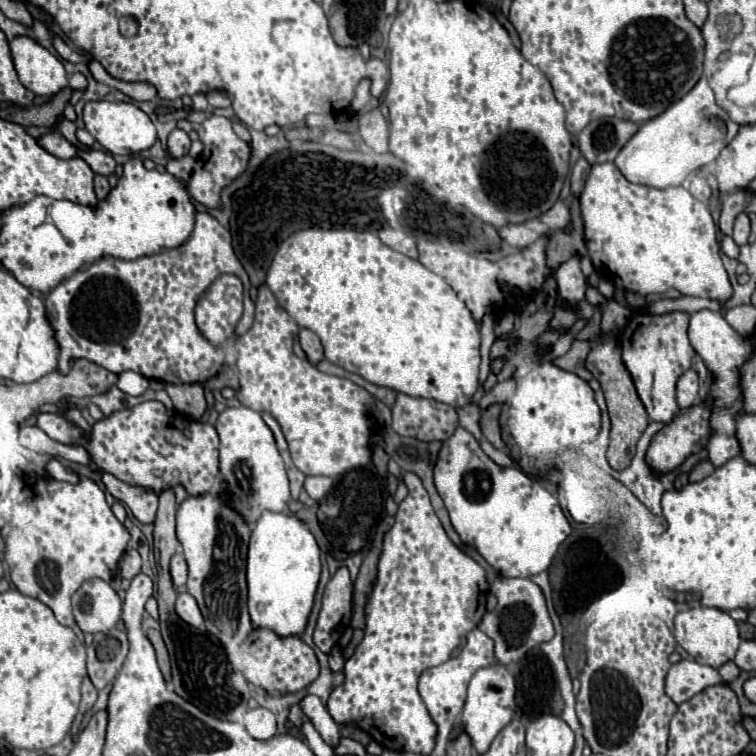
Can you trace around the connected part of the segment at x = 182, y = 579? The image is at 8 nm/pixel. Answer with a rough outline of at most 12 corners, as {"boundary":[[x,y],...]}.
{"boundary":[[181,550],[171,558],[175,588],[187,582],[187,562]]}

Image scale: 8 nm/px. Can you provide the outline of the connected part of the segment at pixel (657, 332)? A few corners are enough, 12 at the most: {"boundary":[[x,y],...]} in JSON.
{"boundary":[[641,312],[623,364],[649,418],[669,422],[695,354],[689,314]]}

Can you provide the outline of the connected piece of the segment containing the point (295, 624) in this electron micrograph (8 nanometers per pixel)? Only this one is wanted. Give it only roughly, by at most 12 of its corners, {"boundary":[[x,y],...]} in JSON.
{"boundary":[[263,512],[247,552],[253,628],[305,632],[321,555],[299,518]]}

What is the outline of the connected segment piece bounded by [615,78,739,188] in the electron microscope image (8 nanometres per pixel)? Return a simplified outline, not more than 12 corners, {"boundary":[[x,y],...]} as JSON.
{"boundary":[[701,78],[615,158],[669,188],[711,164],[739,124]]}

